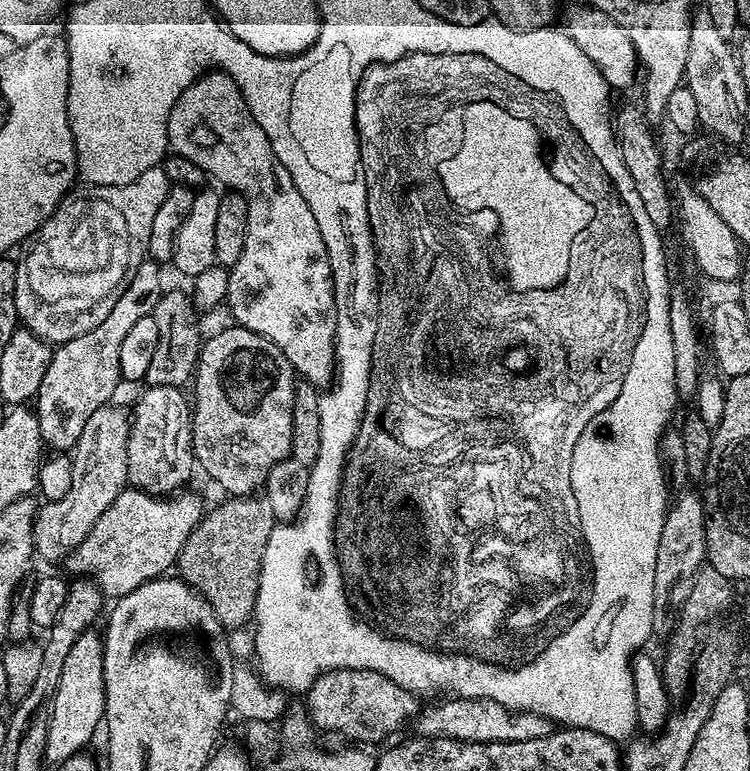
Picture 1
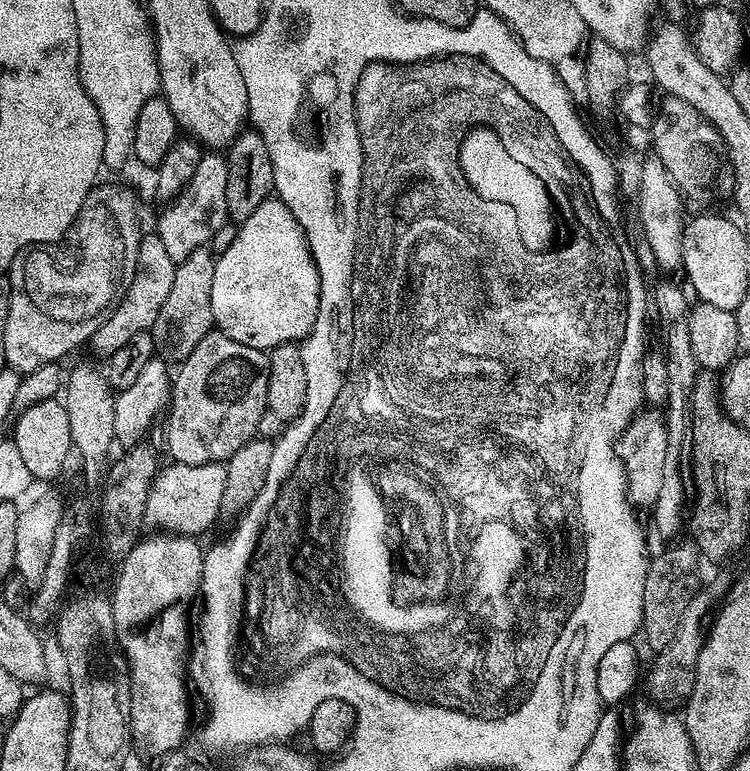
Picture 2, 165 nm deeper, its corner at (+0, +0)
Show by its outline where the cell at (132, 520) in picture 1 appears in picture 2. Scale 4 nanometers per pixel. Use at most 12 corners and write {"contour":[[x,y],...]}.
{"contour":[[223,463],[156,473],[144,520],[199,537],[221,515]]}

